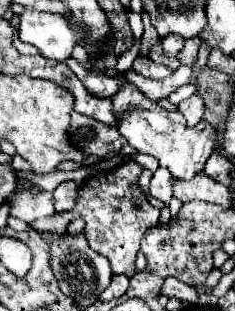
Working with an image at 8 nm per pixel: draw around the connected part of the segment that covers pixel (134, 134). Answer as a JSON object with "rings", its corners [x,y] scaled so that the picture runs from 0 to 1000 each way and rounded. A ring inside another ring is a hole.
{"rings":[[[502,232],[477,251],[511,277],[502,296],[485,309],[468,309],[477,354],[494,360],[494,373],[511,373],[502,424],[545,450],[545,463],[579,489],[672,508],[681,534],[706,534],[732,553],[732,566],[749,566],[749,572],[809,579],[817,566],[860,553],[868,521],[919,476],[919,418],[894,399],[877,399],[868,386],[843,392],[834,405],[800,412],[783,399],[783,373],[766,373],[757,354],[706,354],[681,341],[672,322],[647,322],[621,302],[604,302],[536,251],[536,232]]]}

